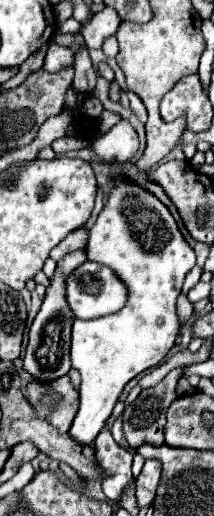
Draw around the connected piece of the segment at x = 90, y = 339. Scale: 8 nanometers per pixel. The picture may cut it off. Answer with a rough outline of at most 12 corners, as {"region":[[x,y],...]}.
{"region":[[114,166],[88,260],[128,304],[74,320],[80,410],[92,444],[124,386],[180,332],[196,264],[168,208]]}

